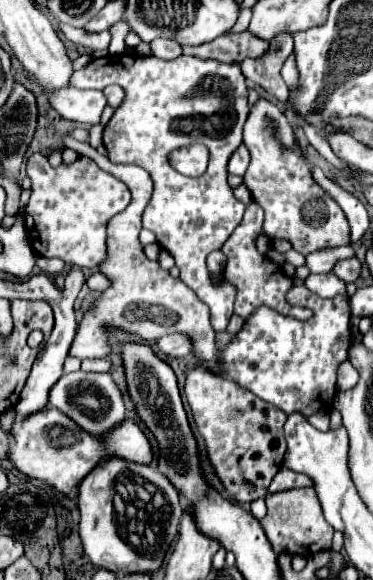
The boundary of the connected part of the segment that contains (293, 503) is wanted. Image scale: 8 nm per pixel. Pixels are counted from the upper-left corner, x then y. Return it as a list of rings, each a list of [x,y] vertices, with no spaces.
[[[293,488],[277,494],[269,494],[265,498],[267,502],[267,516],[261,520],[261,526],[271,540],[275,552],[287,552],[287,554],[301,554],[305,558],[331,548],[333,538],[333,526],[323,516],[317,492],[313,488]]]

